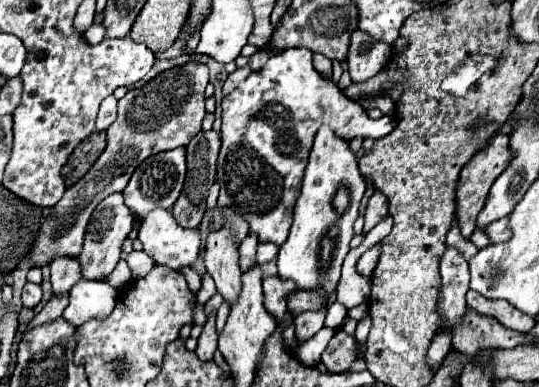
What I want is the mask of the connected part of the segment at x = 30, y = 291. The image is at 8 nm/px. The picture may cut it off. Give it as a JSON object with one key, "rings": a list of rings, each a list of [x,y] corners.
{"rings":[[[26,284],[22,290],[22,304],[28,308],[34,308],[42,298],[42,290],[38,284]]]}

